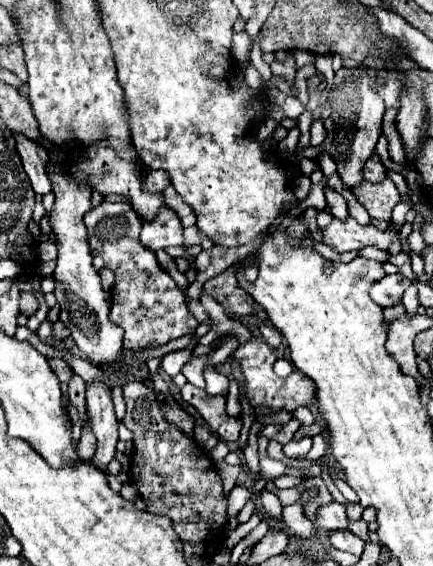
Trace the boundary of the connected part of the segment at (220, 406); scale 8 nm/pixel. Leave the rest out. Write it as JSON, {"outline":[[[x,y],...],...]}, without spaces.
{"outline":[[[192,384],[182,386],[182,400],[198,410],[210,430],[224,442],[236,442],[242,430],[242,418],[228,416],[224,412],[226,396],[210,396],[206,390]]]}

